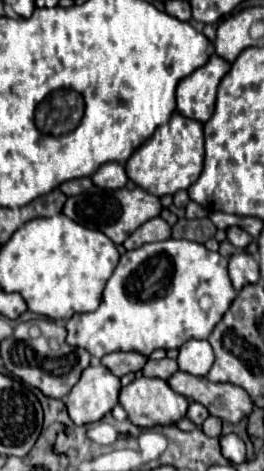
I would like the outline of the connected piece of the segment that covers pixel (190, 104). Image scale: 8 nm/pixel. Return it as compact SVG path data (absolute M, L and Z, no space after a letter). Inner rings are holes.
M212 54L202 68L192 72L178 84L176 88L178 112L186 118L208 122L214 112L218 84L228 70L230 62L226 62L218 54Z

